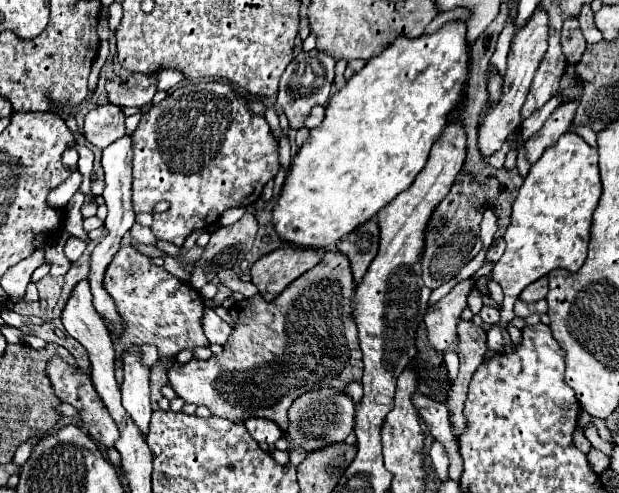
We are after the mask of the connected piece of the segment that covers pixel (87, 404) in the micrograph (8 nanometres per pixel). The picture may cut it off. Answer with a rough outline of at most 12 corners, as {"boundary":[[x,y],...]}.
{"boundary":[[62,358],[46,366],[60,402],[78,410],[94,440],[114,446],[112,416],[90,372]]}

